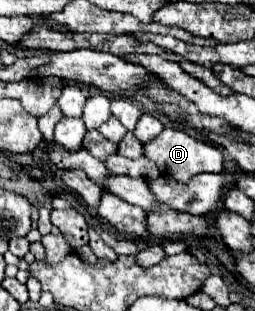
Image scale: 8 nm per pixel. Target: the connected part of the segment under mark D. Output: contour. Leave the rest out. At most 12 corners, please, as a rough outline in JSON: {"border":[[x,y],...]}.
{"border":[[184,130],[144,144],[162,174],[222,172],[222,152]]}

